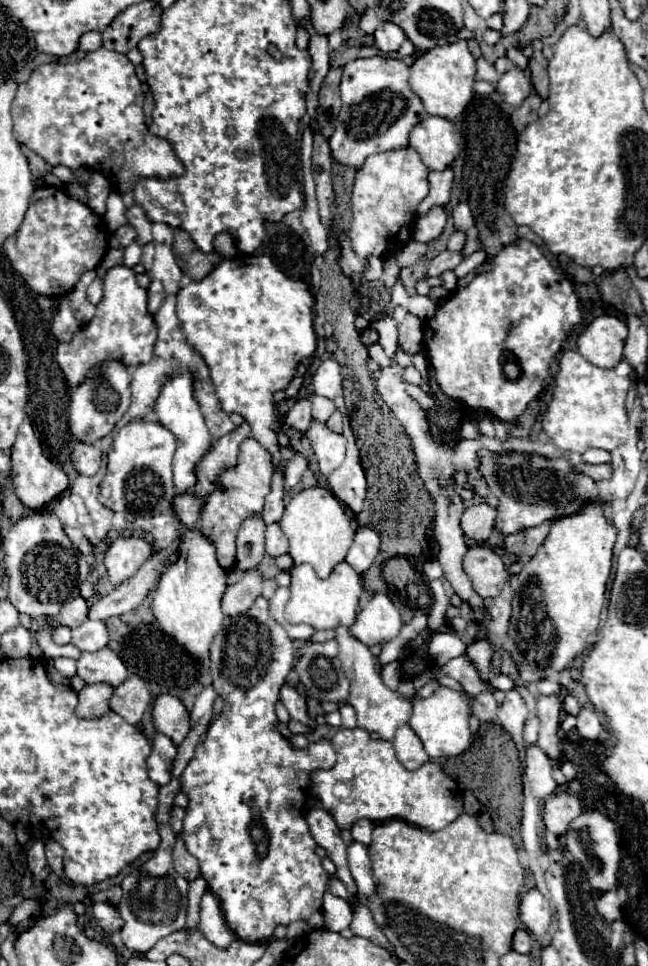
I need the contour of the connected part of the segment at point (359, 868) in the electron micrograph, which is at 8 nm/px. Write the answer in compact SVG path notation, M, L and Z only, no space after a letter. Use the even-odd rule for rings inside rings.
M351 843L347 847L347 853L349 853L349 869L351 869L351 875L357 883L359 893L371 897L375 891L375 881L373 881L371 861L367 857L367 847L361 843Z

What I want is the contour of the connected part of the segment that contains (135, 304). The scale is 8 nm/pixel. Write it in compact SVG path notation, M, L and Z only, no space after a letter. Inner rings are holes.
M122 265L109 269L103 281L103 289L105 295L97 303L95 317L83 325L71 341L57 345L55 359L69 387L79 387L95 365L117 359L125 367L137 367L141 363L147 363L153 355L157 325L153 321L153 315L147 311L147 291L139 287L135 271Z

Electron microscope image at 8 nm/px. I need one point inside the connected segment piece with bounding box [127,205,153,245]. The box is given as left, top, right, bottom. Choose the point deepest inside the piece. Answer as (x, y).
(136, 215)

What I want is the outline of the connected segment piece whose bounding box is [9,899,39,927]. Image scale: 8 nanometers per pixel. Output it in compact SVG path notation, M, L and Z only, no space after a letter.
M25 899L21 905L17 905L15 911L13 911L13 915L11 915L11 919L9 919L9 923L13 923L13 925L17 927L21 921L25 921L25 919L29 919L33 913L37 913L37 911L39 911L37 901L39 901L39 899Z

